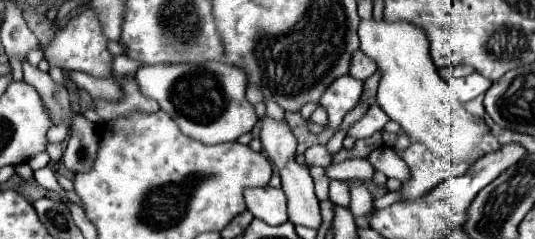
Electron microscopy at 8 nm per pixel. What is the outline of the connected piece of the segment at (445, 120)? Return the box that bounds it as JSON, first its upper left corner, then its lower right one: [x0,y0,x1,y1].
[358,19,490,157]

